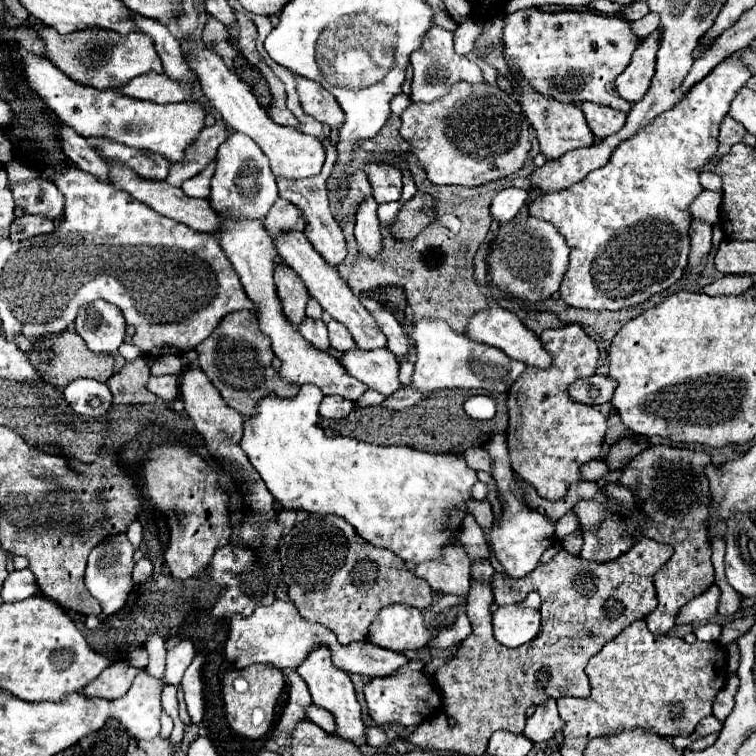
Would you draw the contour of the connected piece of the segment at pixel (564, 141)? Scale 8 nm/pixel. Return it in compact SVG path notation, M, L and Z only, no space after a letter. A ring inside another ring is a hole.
M515 73L519 85L519 101L521 101L521 107L525 111L525 115L529 117L531 121L531 127L535 129L537 133L537 139L539 139L539 145L541 145L541 153L547 155L547 159L555 159L555 157L561 157L563 153L567 151L573 151L577 147L589 147L595 143L595 137L593 133L589 131L589 125L585 121L585 115L581 109L577 109L575 105L565 105L565 103L559 103L555 99L545 99L545 95L537 95L537 91L533 91L529 87L529 83L525 83L525 79L521 79L517 73Z

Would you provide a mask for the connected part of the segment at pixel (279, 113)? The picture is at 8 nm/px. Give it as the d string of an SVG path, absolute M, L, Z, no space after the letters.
M271 107L269 109L269 117L277 123L277 125L289 125L289 127L299 127L295 115L289 109L279 109L279 107Z

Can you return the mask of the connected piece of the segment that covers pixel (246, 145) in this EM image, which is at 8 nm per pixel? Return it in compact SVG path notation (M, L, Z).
M231 133L229 139L217 151L217 171L211 181L211 207L229 219L257 219L263 221L277 201L277 183L269 169L269 159L257 147L257 143L243 135Z

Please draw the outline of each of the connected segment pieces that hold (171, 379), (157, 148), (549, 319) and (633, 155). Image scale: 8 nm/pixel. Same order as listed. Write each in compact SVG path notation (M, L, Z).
M161 375L161 377L151 377L147 383L147 389L157 395L163 401L175 401L179 397L177 389L177 375Z
M23 55L23 69L29 81L29 87L43 97L43 101L57 113L57 117L73 127L81 137L107 137L117 143L147 149L157 155L163 155L169 163L183 163L185 151L197 139L199 131L205 127L205 109L197 101L189 103L169 103L159 105L153 101L139 101L131 97L121 97L113 89L93 89L81 83L71 81L63 71L51 67L49 61L43 61L35 55Z
M527 311L525 323L537 335L541 335L545 329L553 329L553 327L561 327L563 325L553 313L541 313L541 311Z
M733 55L733 59L725 59L705 79L693 85L681 103L661 113L651 125L643 127L635 139L621 143L611 153L611 159L605 167L589 173L585 181L579 181L563 191L543 193L529 205L529 215L553 223L571 249L571 263L559 289L567 305L591 311L619 311L647 301L655 293L665 291L681 279L691 249L689 205L703 191L699 173L717 153L719 125L729 113L733 97L749 77L751 71L745 71L745 67L737 63L737 55Z

